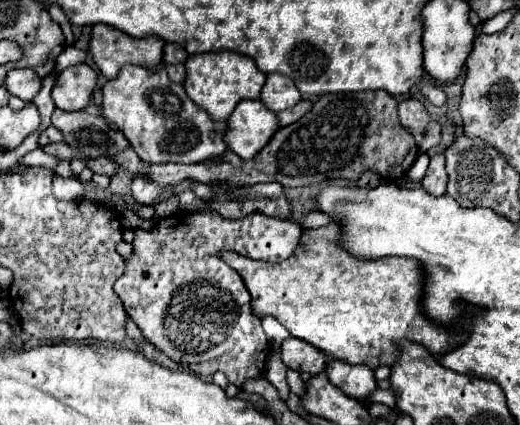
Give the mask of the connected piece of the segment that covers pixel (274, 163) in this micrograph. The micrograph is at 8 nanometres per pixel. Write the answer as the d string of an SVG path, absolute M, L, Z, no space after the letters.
M378 89L378 91L358 91L358 93L332 93L322 95L314 107L296 123L278 129L272 141L256 157L240 159L236 153L228 151L220 161L204 161L204 165L148 165L128 151L120 151L112 157L118 171L110 177L108 191L114 195L128 195L134 177L146 177L158 185L176 185L176 181L194 179L198 183L226 183L230 187L256 185L264 181L278 181L282 187L300 185L324 185L334 179L348 179L356 183L364 171L376 171L386 181L398 181L406 177L408 169L418 157L418 147L414 137L400 125L398 101Z

